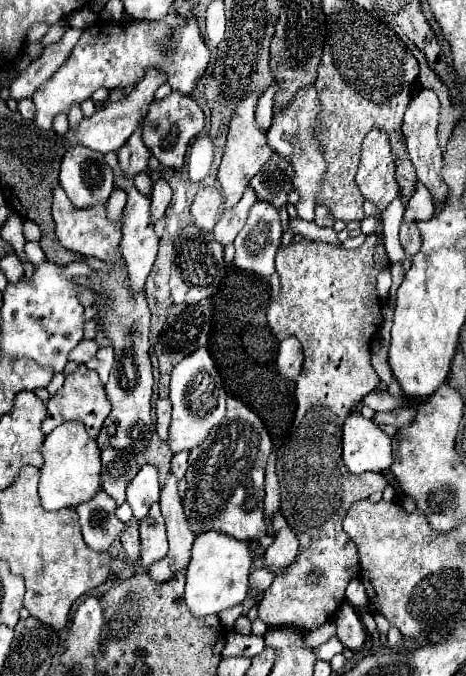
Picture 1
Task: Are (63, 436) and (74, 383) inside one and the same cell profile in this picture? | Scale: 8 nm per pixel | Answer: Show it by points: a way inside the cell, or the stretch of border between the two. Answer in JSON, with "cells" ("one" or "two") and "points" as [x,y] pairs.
{"cells":"two","points":[[44,435],[49,435],[63,422],[81,421],[85,425],[89,436],[96,439]]}

